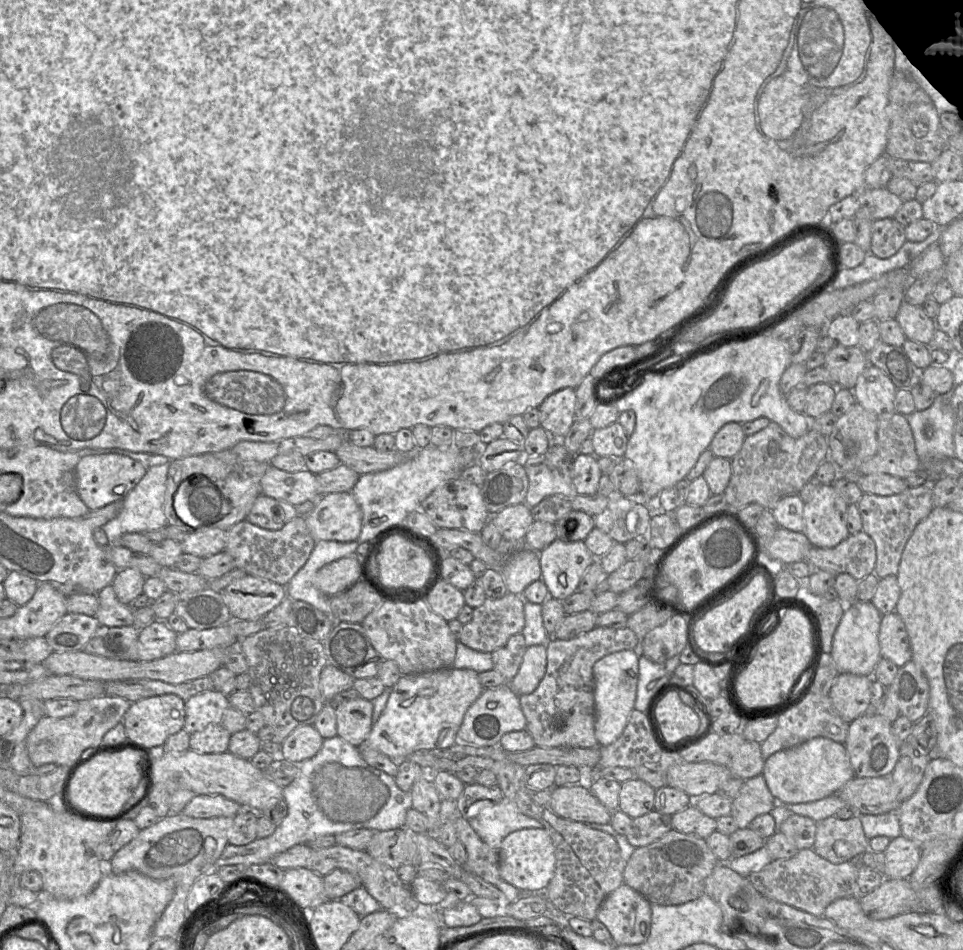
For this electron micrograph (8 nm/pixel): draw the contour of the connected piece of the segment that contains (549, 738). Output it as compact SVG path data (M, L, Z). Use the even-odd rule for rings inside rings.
M594 627L569 640L550 638L546 645L545 675L531 694L520 695L526 730L535 746L598 747L595 737L595 700L593 666L602 657L622 650L632 650L639 644L638 636L629 628Z

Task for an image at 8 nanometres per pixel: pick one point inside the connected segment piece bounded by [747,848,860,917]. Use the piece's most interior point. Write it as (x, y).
(806, 881)

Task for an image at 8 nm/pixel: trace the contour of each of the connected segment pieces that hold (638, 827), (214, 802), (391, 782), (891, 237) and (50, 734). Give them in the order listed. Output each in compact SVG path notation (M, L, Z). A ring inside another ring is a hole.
M652 810L634 818L625 836L628 842L637 848L654 842L671 829L671 815Z
M196 795L185 806L182 814L191 818L209 819L215 817L234 818L244 808L222 795Z
M339 736L324 739L321 749L301 764L299 775L283 788L283 799L288 806L288 813L276 830L268 837L256 838L254 841L235 846L227 844L220 857L214 863L214 870L237 865L246 868L253 864L262 864L297 844L305 844L323 835L336 835L349 830L367 828L385 831L405 827L406 813L412 807L410 791L401 790L393 776L370 766L360 755L356 746Z
M895 217L873 222L870 252L879 258L893 256L906 242L905 226Z
M102 695L79 702L77 711L71 716L63 718L44 716L26 739L26 748L32 764L35 767L50 763L68 766L87 751L100 747L104 735L123 721L131 704L124 698Z

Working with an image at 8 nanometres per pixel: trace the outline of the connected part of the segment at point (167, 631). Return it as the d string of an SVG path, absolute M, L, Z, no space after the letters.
M153 620L139 629L137 660L152 661L176 652L176 638L166 621Z

